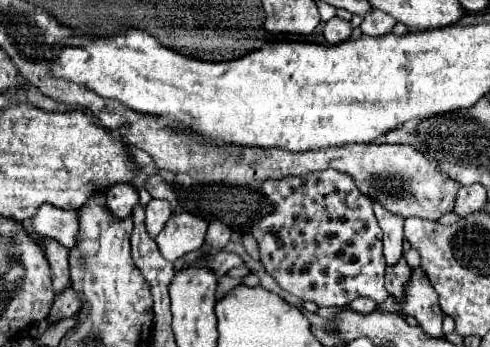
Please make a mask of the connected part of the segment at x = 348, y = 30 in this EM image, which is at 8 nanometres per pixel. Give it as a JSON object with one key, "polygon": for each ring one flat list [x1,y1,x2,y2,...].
{"polygon":[[332,17,330,21,324,23,324,37,330,45,346,41,352,35,352,25,350,21,344,21,340,17]]}

